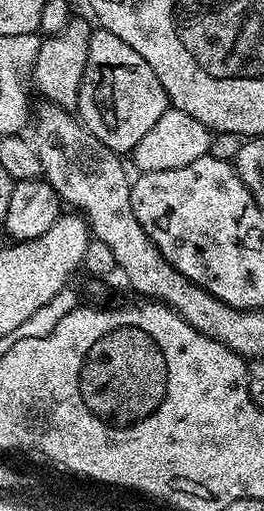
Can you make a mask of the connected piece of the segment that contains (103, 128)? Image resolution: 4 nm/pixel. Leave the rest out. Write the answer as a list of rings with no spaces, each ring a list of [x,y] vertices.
[[[95,28],[90,35],[88,63],[84,67],[76,110],[86,130],[96,135],[96,139],[100,139],[104,147],[108,147],[116,154],[126,155],[134,150],[140,139],[144,139],[144,135],[156,124],[156,119],[164,115],[167,108],[166,92],[160,79],[156,79],[156,71],[152,71],[152,67],[148,67],[148,63],[144,63],[144,59],[140,59],[140,55],[136,55],[136,51],[128,47],[128,43],[124,43],[124,39],[112,35],[107,29]]]

